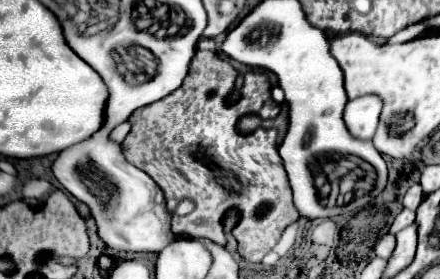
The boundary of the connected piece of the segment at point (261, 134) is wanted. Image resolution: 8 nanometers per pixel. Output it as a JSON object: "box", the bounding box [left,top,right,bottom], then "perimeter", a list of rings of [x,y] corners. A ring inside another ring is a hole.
{"box":[123,51,299,263],"perimeter":[[[197,51],[181,87],[177,87],[171,95],[141,107],[129,117],[133,127],[123,141],[123,153],[129,163],[147,171],[147,175],[151,175],[155,183],[163,187],[167,207],[173,215],[171,217],[173,233],[185,237],[203,235],[215,239],[217,243],[223,243],[225,213],[229,209],[237,209],[239,221],[231,229],[231,235],[237,239],[239,255],[249,263],[259,263],[275,247],[283,231],[299,219],[299,213],[291,201],[291,187],[287,185],[283,163],[279,161],[277,129],[275,127],[265,129],[263,125],[247,133],[239,129],[239,121],[245,115],[257,115],[263,121],[275,119],[279,115],[279,105],[271,99],[271,81],[263,71],[249,71],[245,73],[245,83],[239,87],[239,99],[231,101],[229,99],[231,93],[237,91],[235,79],[237,79],[237,71],[231,67],[227,59],[221,59],[217,53],[211,51]],[[183,199],[191,199],[195,203],[195,209],[189,215],[179,217],[175,215],[175,207]]]}

